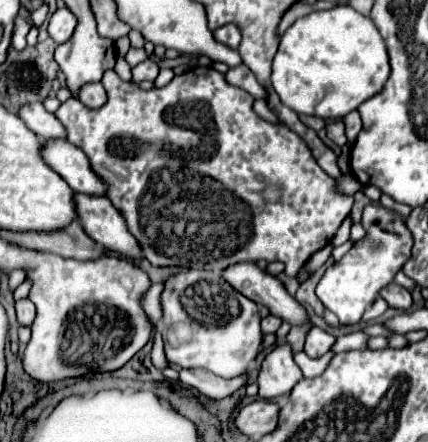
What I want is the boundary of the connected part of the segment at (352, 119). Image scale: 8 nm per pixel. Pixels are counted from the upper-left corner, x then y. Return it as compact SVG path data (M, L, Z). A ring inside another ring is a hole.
M352 111L352 113L348 113L342 121L344 121L344 125L346 125L346 137L348 137L348 141L352 143L352 141L356 139L356 135L360 133L360 129L362 129L360 113L358 113L358 111Z

